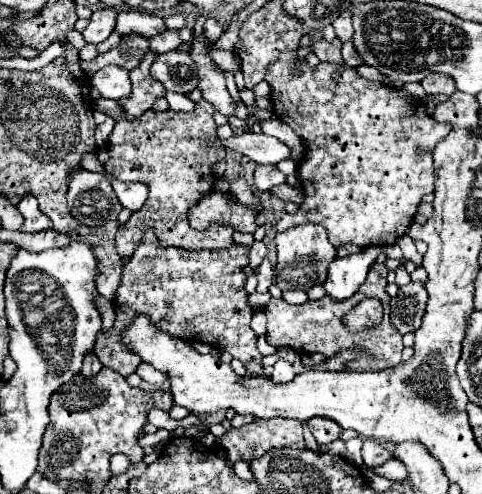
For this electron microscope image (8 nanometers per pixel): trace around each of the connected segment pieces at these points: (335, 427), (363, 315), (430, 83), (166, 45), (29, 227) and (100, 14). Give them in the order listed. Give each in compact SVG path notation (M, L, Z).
M311 418L307 426L319 444L329 444L337 440L341 432L341 426L337 422L331 422L329 418Z
M365 298L363 302L359 302L351 314L347 316L345 324L351 328L351 330L363 330L367 326L375 326L379 324L383 318L383 308L381 308L381 302L377 298Z
M429 74L421 81L426 94L431 96L451 96L455 92L453 78L447 78L445 74Z
M167 30L155 38L151 38L151 52L169 52L183 46L183 40L179 38L179 30Z
M27 194L19 202L17 208L19 208L19 212L25 218L25 224L21 226L21 232L43 232L43 230L49 230L51 228L51 222L47 220L45 214L41 214L41 210L37 206L37 200L31 194Z
M99 8L91 14L89 24L83 32L85 42L89 44L99 44L103 40L109 38L109 34L115 28L115 18L117 18L117 10L115 8Z

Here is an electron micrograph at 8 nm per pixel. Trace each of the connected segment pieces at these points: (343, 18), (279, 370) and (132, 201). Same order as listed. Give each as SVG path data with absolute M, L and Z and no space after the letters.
M345 10L335 22L333 22L333 26L335 26L335 32L337 32L337 38L341 38L343 42L347 42L347 40L351 40L351 36L353 36L353 24L351 24L351 10Z
M279 360L273 370L271 370L271 380L277 382L277 384L285 384L285 382L291 382L295 378L295 370L289 362L285 360Z
M105 174L105 178L111 182L119 202L123 204L123 208L129 208L135 212L147 200L147 186L143 186L141 182L119 182L111 174Z

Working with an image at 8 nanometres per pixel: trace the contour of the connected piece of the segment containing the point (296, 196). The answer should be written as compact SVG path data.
M281 184L281 186L273 188L271 192L273 192L275 196L279 196L283 202L295 202L297 206L303 204L303 194L301 194L301 190L299 190L299 188L293 188L293 186L289 186L289 184Z

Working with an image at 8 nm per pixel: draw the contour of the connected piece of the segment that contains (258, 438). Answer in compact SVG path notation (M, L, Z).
M255 418L251 424L239 430L227 430L217 442L227 452L229 466L233 466L237 460L253 462L273 448L305 448L301 422L287 418Z

